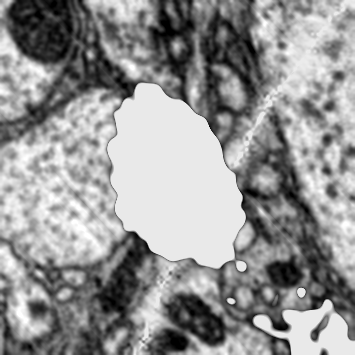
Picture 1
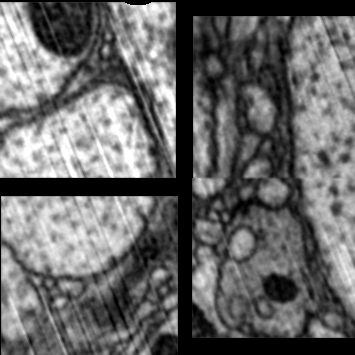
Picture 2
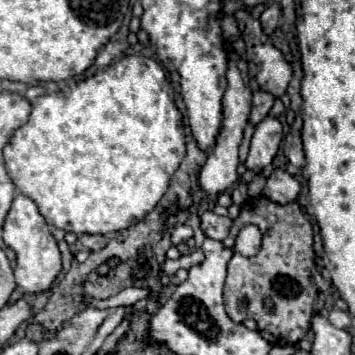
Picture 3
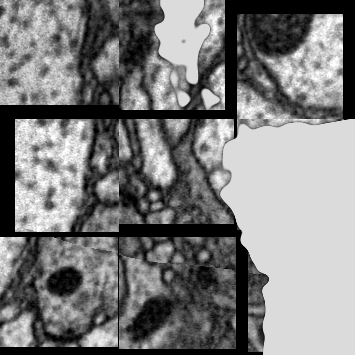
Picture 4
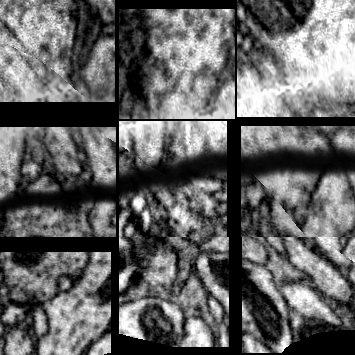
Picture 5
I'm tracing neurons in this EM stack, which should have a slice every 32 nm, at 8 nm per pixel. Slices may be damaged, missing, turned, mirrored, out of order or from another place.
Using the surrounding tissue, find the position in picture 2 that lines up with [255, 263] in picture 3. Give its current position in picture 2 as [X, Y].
[248, 267]

